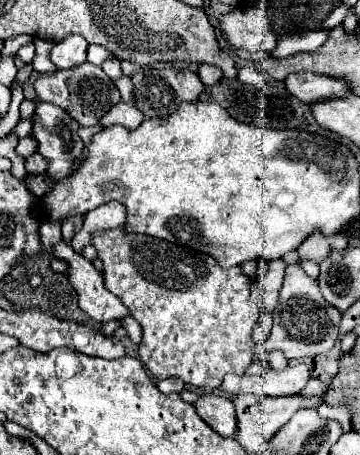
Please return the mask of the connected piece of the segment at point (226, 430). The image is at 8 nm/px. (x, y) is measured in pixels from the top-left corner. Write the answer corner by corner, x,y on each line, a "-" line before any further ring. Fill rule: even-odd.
206,394
200,396
194,404
196,412
200,418
216,430
220,436
234,436
236,434
236,412
234,404
226,396
216,396
216,394

